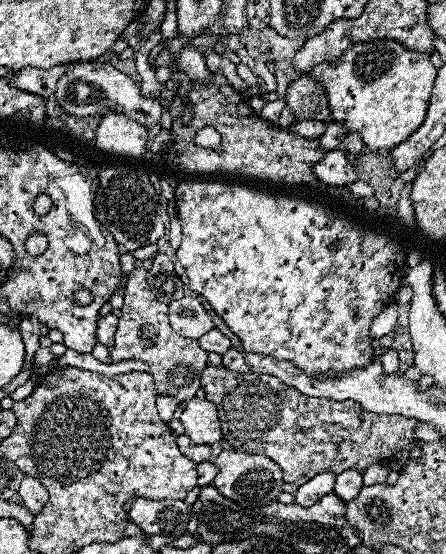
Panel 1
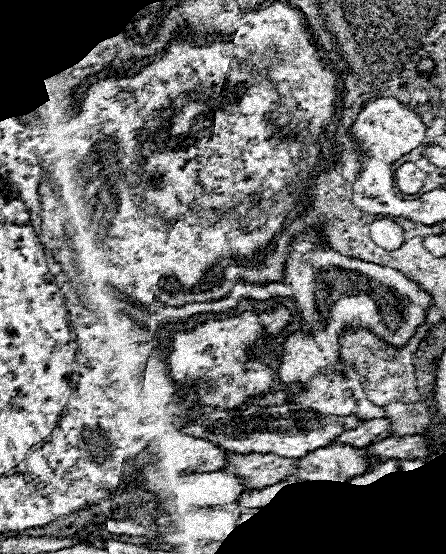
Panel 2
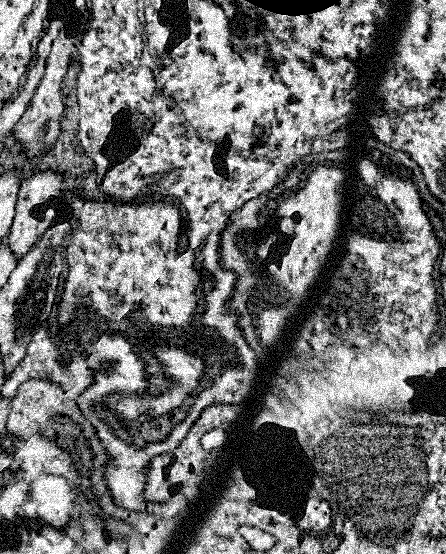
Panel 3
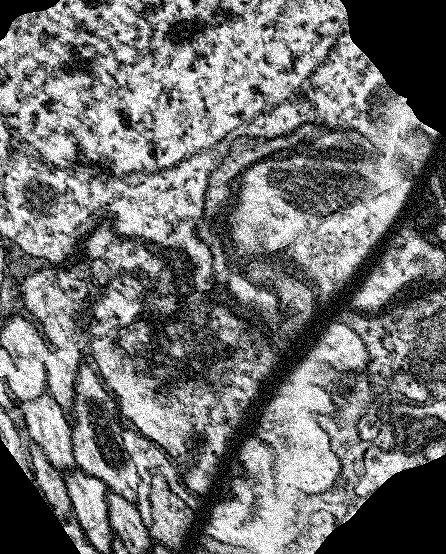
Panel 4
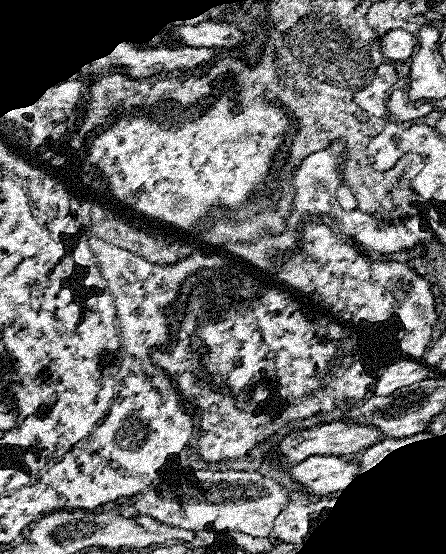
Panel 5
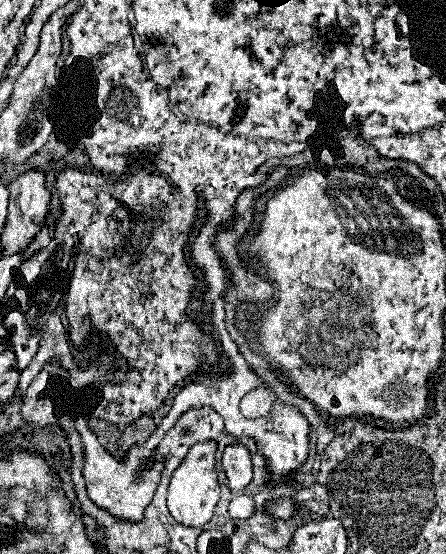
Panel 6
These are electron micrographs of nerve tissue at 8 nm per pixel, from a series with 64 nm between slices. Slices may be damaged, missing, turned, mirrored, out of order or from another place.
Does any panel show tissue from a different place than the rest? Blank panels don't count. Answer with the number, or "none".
1

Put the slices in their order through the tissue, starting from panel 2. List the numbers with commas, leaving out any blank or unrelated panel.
2, 3, 6, 4, 5

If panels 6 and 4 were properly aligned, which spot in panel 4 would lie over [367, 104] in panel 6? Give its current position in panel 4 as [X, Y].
[257, 69]

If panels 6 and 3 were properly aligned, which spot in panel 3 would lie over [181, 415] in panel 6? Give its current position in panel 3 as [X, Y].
[206, 423]

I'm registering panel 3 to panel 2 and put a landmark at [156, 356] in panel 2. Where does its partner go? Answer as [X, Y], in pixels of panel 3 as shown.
[150, 200]

